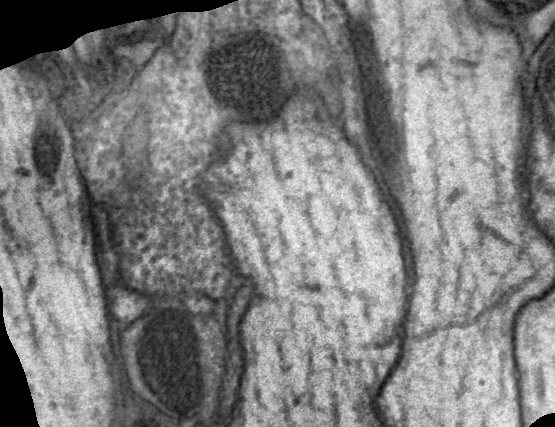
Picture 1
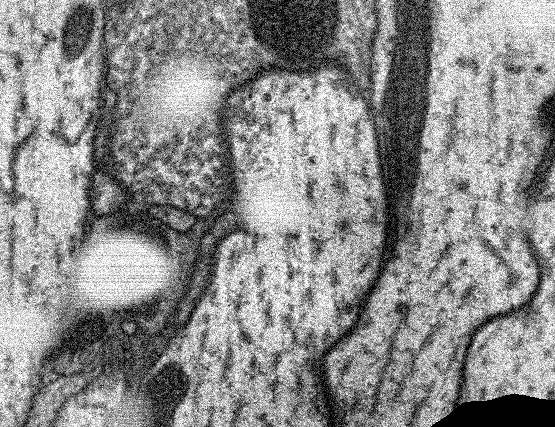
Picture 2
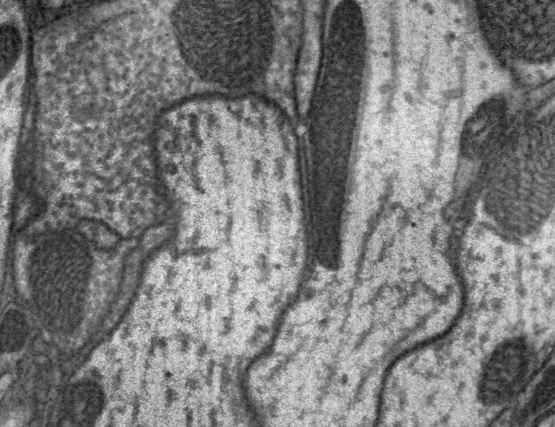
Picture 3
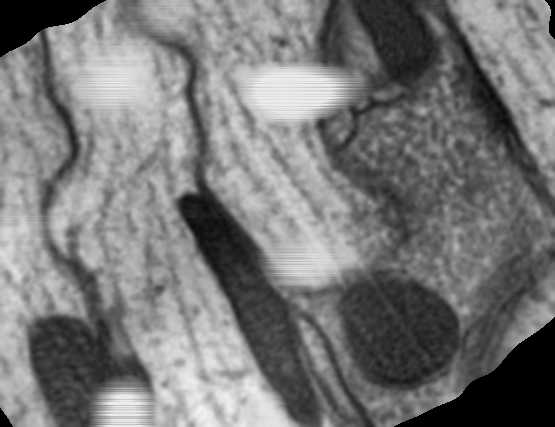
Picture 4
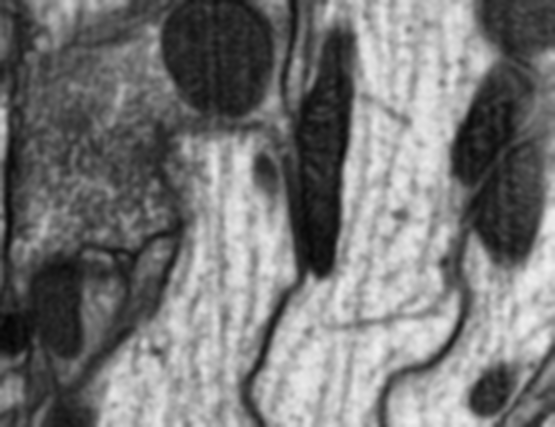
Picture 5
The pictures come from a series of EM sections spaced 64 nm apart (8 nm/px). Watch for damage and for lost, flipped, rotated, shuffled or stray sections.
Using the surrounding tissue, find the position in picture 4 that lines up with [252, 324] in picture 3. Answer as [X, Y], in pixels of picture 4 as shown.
[215, 107]

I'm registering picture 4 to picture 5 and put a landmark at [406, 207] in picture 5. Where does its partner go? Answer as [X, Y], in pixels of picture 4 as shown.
[153, 302]

